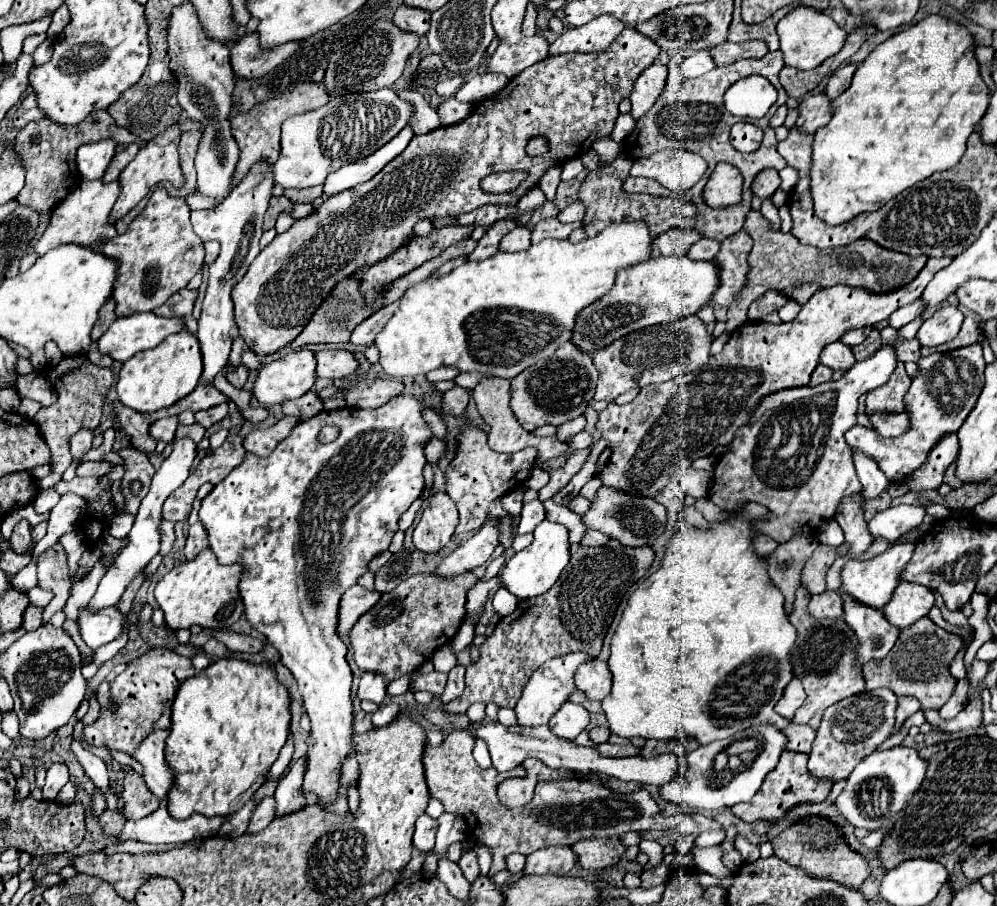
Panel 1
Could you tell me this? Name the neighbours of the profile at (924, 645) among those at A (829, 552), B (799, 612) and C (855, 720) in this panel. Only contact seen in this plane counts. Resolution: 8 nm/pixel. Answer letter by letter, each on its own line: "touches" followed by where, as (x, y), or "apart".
A: apart
B: touches (863, 677)
C: touches (884, 687)

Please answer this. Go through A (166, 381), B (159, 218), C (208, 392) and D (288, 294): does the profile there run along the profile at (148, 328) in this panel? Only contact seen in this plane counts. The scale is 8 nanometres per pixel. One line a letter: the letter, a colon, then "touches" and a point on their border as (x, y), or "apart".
A: touches (156, 346)
B: touches (135, 313)
C: apart
D: apart

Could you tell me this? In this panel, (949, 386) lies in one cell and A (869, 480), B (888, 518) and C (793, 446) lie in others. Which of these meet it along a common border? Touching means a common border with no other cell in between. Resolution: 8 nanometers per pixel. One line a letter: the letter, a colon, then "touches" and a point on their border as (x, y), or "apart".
A: touches (875, 462)
B: apart
C: touches (845, 439)

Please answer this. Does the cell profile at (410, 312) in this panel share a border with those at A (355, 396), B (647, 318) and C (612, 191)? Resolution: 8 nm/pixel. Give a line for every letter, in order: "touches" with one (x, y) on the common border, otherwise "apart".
A: touches (393, 378)
B: touches (606, 292)
C: touches (623, 221)

